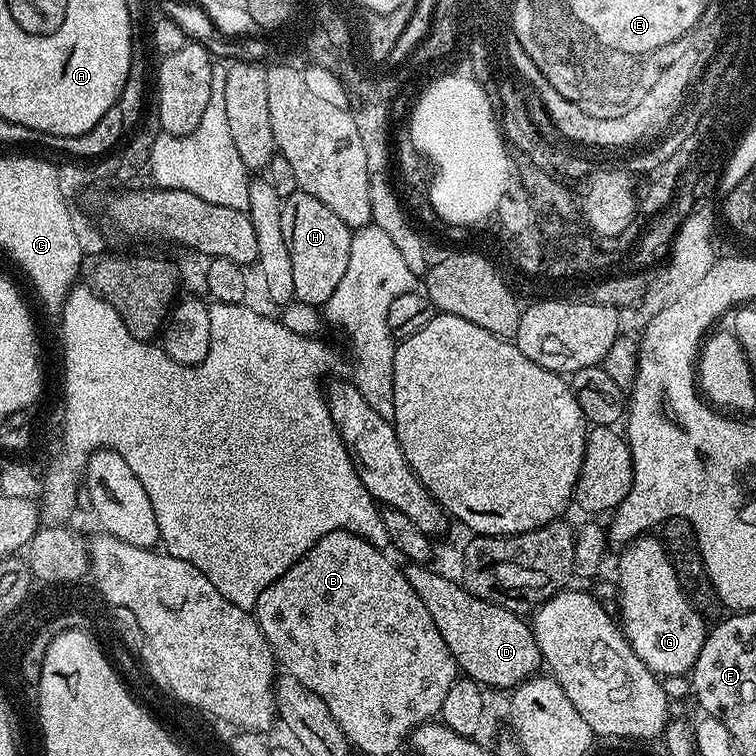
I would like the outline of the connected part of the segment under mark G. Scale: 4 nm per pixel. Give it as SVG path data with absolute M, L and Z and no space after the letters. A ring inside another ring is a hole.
M641 534L637 536L635 540L631 540L629 544L623 545L621 552L624 553L620 556L620 616L618 612L618 623L623 631L624 637L630 642L634 654L638 654L638 658L642 658L644 665L650 669L651 672L655 672L657 677L683 676L691 673L694 662L698 658L698 650L702 650L702 642L706 635L706 620L694 605L688 601L688 595L684 592L683 586L680 585L680 576L676 573L676 568L668 556L667 547L665 547L659 539L657 540L658 541L652 537L652 534Z

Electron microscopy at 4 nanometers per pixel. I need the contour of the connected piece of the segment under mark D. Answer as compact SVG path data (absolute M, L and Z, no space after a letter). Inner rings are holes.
M405 563L402 571L406 582L414 586L414 594L422 598L430 618L434 618L434 626L438 626L442 642L456 659L457 669L467 679L479 682L485 689L511 690L541 671L538 642L531 623L521 613L478 598L463 583L444 578L432 566Z

